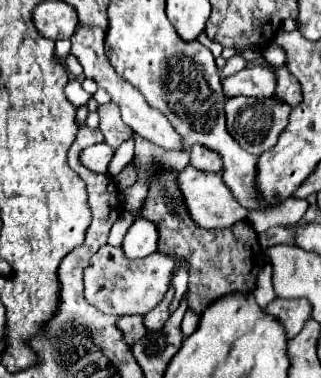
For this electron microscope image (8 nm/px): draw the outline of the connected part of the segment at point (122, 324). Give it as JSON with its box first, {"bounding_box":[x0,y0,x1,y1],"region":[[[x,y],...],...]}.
{"bounding_box":[116,315,148,345],"region":[[[132,315],[132,317],[118,317],[116,327],[118,327],[118,331],[122,331],[124,343],[128,343],[128,345],[136,343],[138,339],[142,339],[142,337],[148,333],[148,331],[146,331],[146,327],[142,325],[142,317],[140,317],[140,315]]]}

